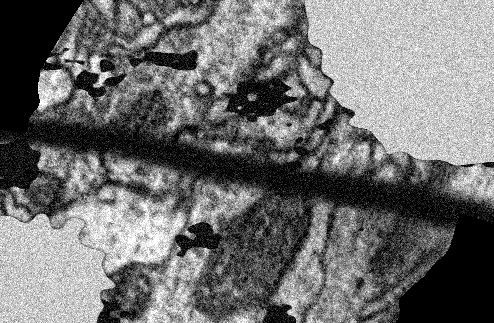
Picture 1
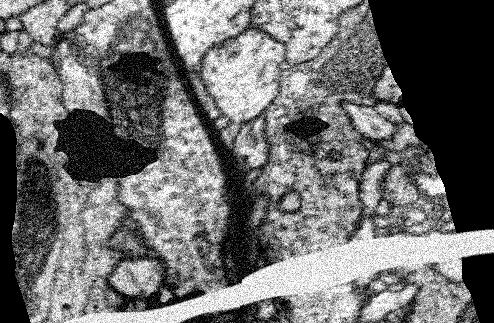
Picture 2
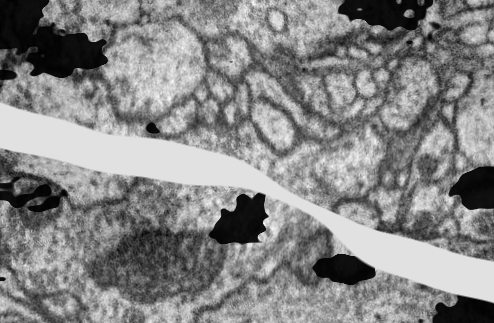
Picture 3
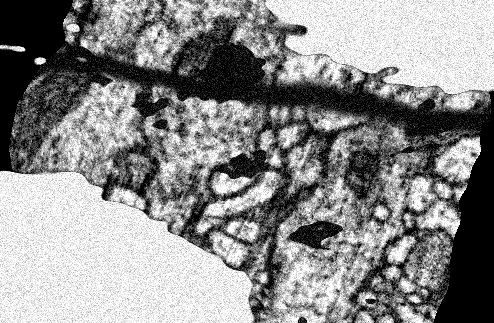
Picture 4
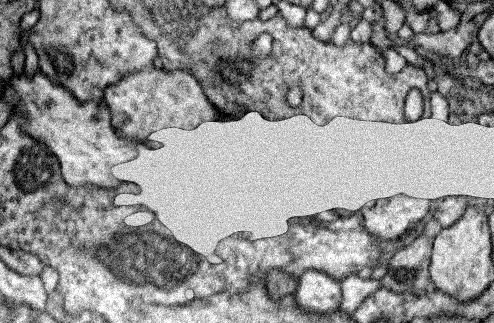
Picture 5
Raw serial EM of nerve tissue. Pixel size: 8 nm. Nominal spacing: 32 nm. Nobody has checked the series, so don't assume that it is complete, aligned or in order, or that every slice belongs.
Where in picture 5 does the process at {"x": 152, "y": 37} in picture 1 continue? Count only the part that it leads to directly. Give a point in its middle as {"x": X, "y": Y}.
{"x": 295, "y": 16}

